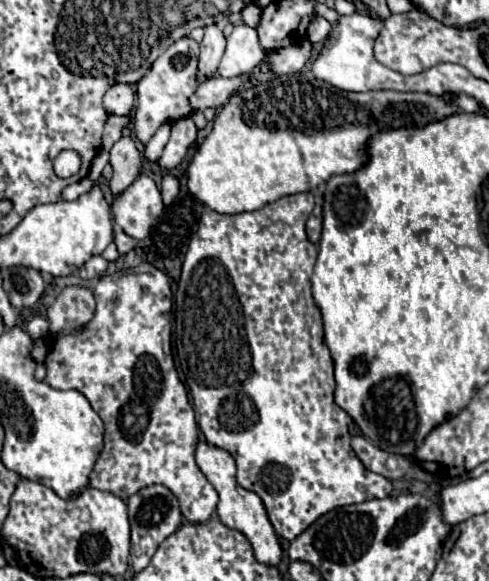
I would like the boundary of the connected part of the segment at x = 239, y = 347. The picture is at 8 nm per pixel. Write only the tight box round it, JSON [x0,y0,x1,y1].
[175,193,433,541]

